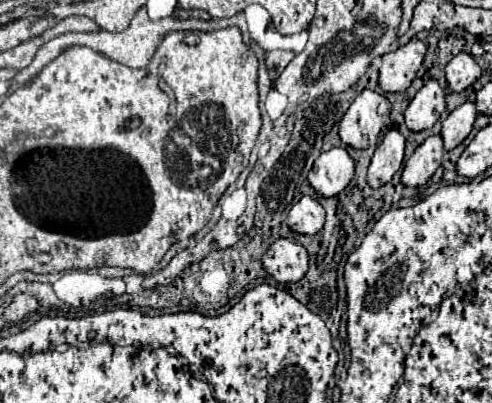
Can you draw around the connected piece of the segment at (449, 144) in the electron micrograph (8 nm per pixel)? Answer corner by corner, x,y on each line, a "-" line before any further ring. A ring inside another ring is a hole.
466,101
464,105
456,107
444,121
442,121
442,139
444,139
444,149
450,151
458,147
472,131
472,125
476,121
476,105

